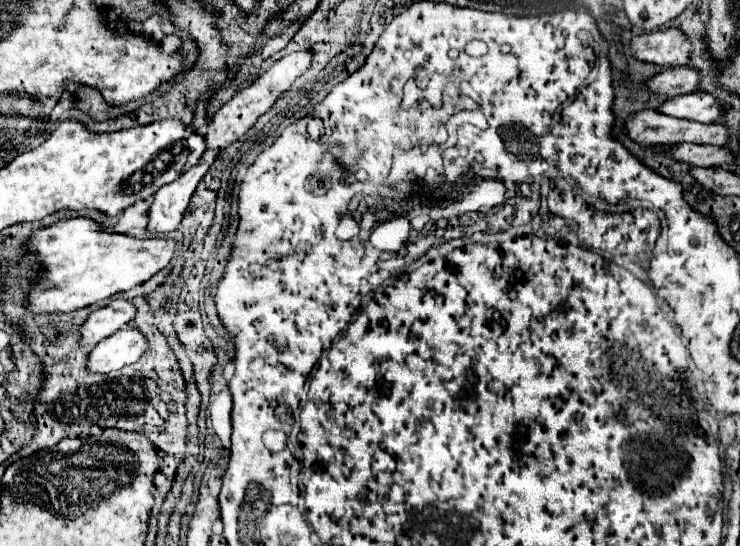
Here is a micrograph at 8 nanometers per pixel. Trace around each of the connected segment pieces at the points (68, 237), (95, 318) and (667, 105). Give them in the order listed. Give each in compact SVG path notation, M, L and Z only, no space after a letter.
M88 218L60 220L32 232L22 244L24 256L34 256L40 270L24 304L32 314L74 312L92 306L152 278L168 266L174 248L176 242L170 238L136 240L124 234L104 234L104 228Z
M112 300L108 306L94 310L88 320L80 326L78 336L80 336L80 346L92 348L100 340L112 336L116 330L126 326L134 318L134 306L130 300Z
M684 94L676 98L668 98L662 106L658 106L660 114L672 118L694 120L702 124L710 124L720 116L722 104L712 94Z

